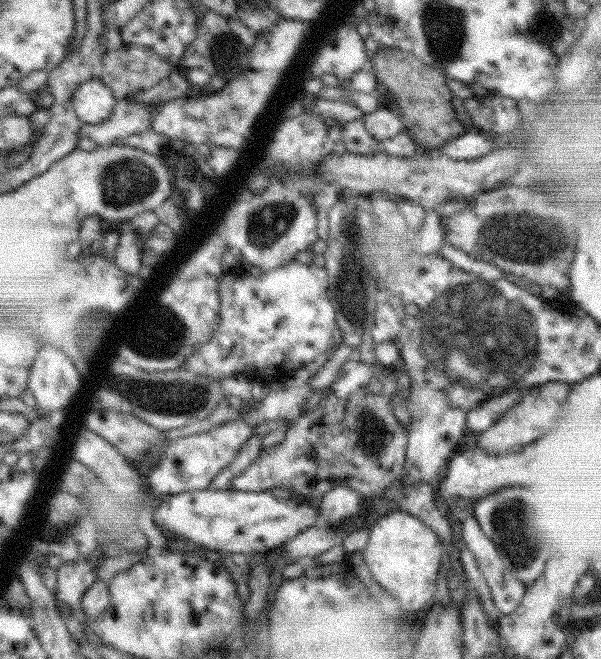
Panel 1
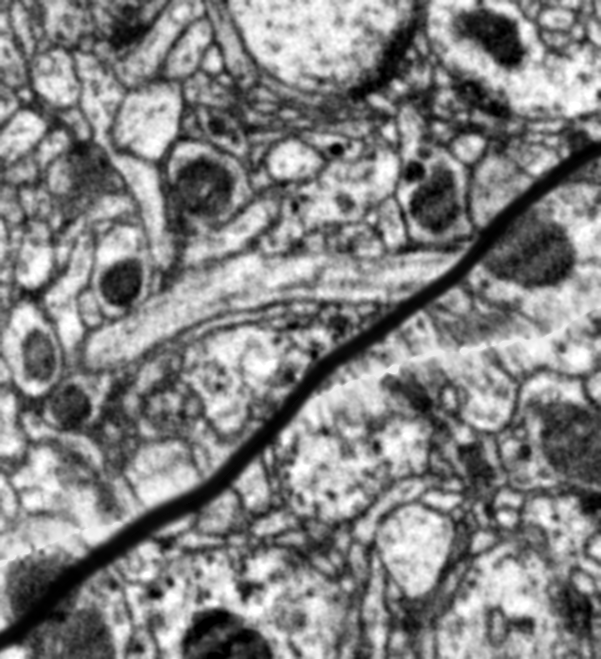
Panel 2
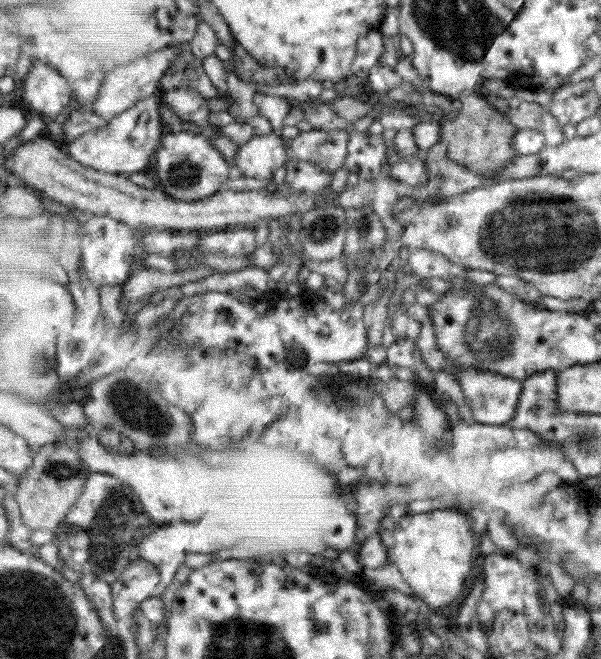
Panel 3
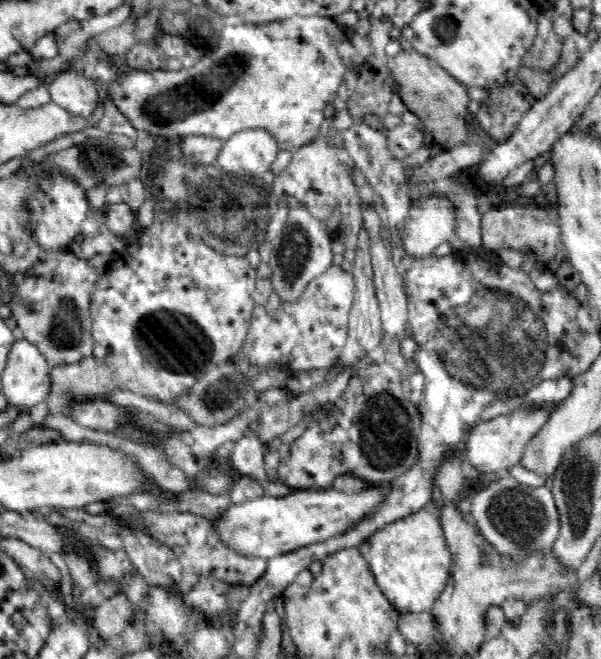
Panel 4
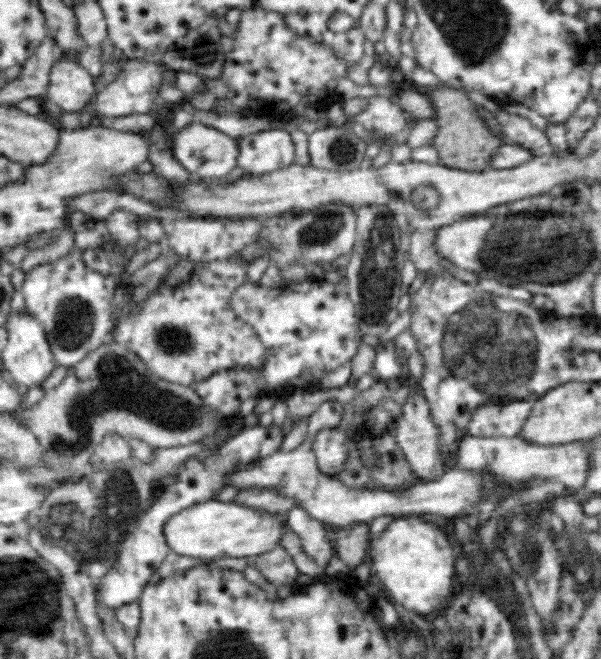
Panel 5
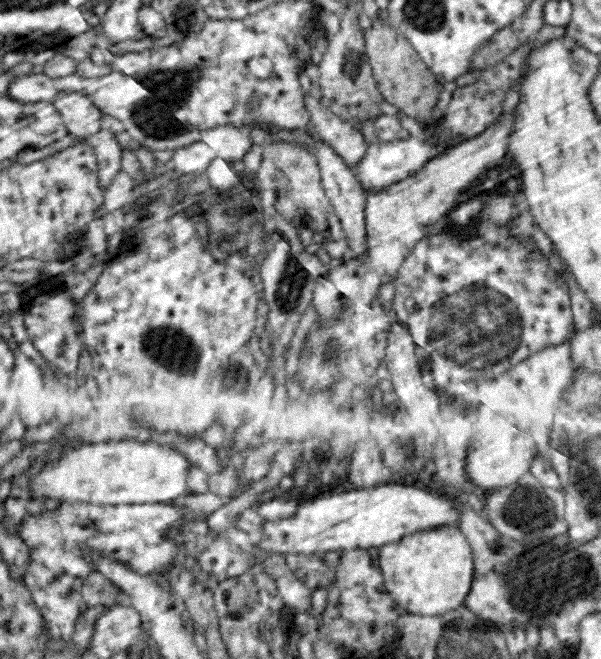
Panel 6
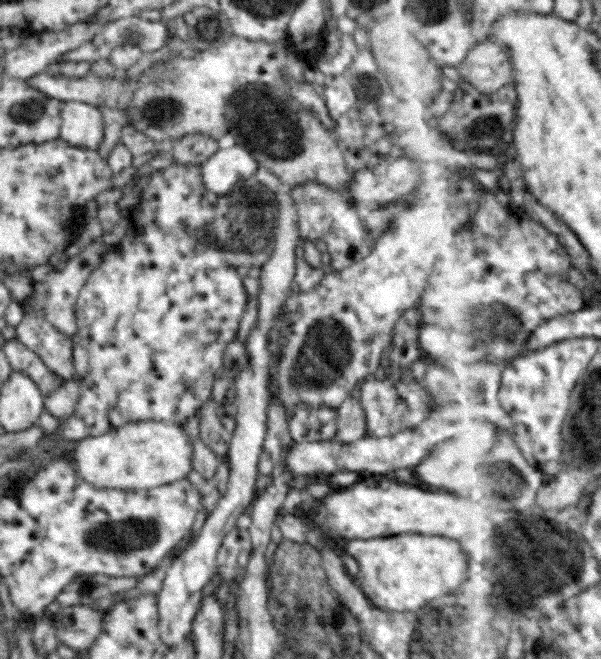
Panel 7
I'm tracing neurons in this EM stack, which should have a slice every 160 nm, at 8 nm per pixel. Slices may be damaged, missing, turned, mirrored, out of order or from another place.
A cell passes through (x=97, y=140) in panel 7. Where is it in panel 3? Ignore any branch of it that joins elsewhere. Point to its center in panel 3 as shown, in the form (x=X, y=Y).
(x=46, y=91)

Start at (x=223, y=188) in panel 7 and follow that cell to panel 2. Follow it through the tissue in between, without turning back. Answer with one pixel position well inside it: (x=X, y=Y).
(x=291, y=160)

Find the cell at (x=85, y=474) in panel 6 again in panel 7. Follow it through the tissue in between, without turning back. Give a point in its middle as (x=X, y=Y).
(x=143, y=455)

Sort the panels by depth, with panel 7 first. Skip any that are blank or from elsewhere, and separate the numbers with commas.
7, 6, 4, 1, 5, 3, 2

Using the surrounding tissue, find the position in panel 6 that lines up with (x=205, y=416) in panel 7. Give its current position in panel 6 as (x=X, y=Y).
(x=222, y=414)

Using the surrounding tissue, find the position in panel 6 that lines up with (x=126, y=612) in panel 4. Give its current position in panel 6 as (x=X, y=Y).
(x=144, y=621)

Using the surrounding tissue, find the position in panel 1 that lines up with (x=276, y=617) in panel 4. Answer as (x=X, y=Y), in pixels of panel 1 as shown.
(x=261, y=609)

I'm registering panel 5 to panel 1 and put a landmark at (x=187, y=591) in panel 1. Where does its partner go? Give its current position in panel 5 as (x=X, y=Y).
(x=207, y=602)

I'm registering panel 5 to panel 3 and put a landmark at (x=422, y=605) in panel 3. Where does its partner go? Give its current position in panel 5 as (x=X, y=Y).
(x=403, y=614)

